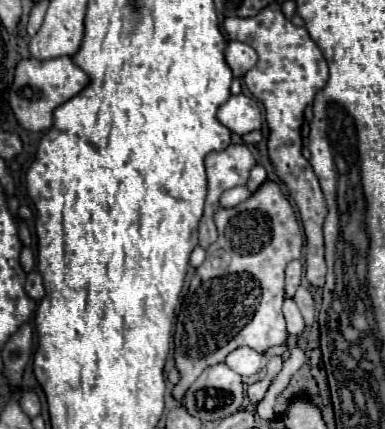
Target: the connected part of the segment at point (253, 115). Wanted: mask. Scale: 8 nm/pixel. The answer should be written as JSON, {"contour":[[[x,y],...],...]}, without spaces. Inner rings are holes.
{"contour":[[[230,95],[230,99],[218,107],[218,121],[232,133],[244,135],[260,129],[262,115],[254,97]]]}

